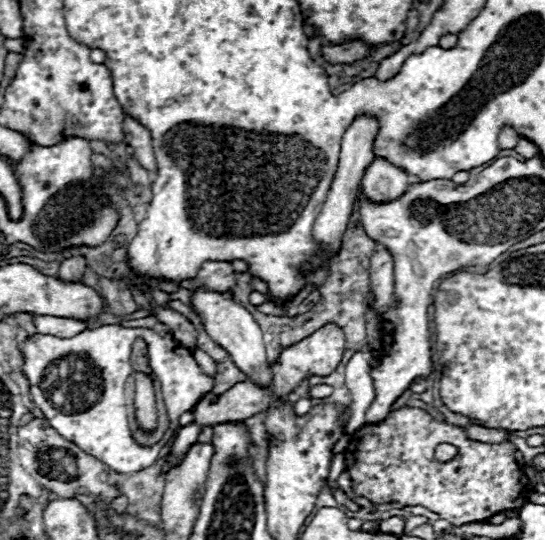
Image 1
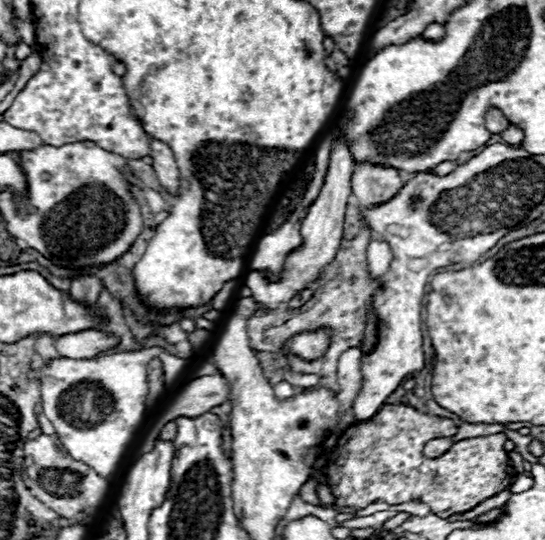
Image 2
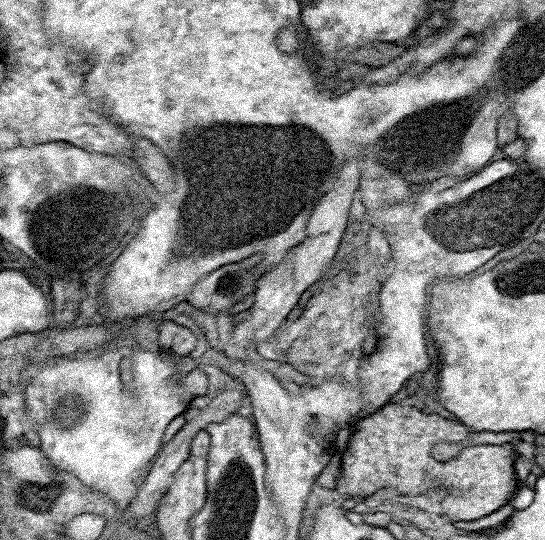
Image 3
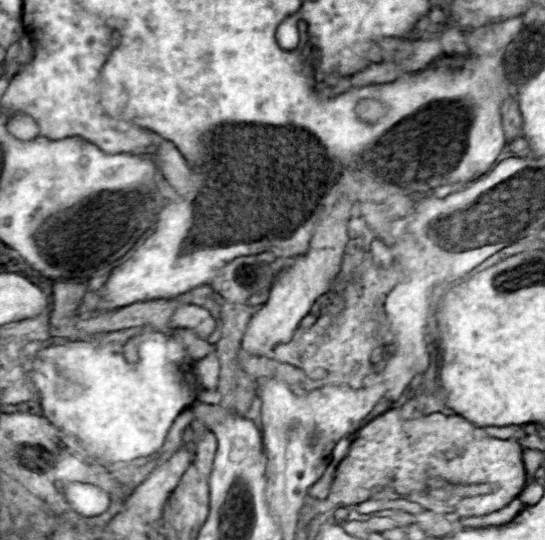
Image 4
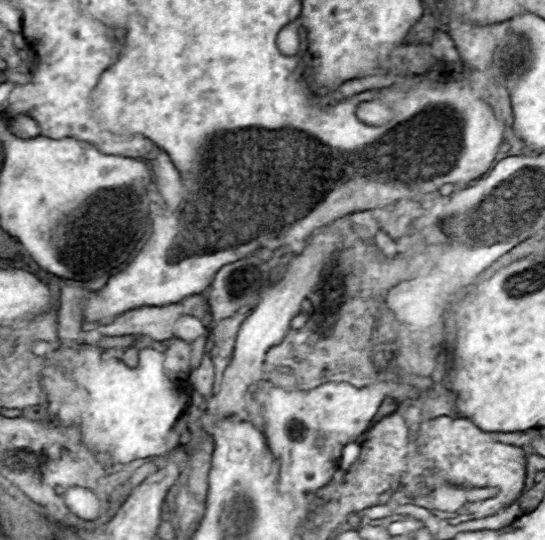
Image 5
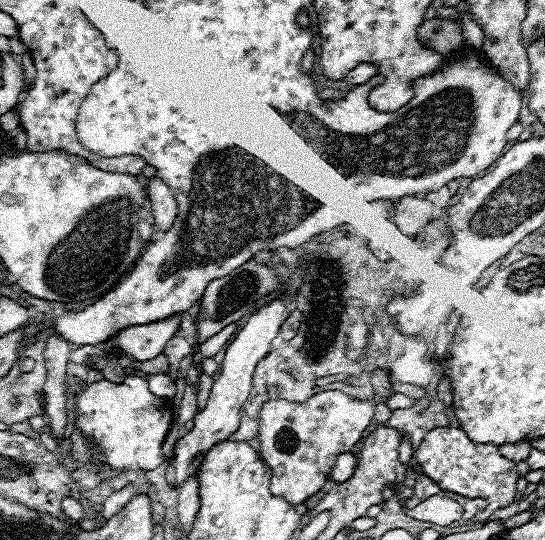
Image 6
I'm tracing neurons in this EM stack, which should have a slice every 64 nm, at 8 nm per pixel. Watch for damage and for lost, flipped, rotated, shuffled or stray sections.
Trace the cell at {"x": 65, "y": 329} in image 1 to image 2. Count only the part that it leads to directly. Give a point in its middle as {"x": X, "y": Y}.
{"x": 85, "y": 345}

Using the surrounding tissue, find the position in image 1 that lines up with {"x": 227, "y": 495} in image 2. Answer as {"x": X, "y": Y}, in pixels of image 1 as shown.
{"x": 263, "y": 502}

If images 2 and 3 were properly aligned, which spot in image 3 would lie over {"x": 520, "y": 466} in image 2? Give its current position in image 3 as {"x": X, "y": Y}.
{"x": 524, "y": 478}

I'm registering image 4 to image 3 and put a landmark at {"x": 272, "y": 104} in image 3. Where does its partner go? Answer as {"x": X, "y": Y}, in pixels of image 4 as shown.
{"x": 274, "y": 103}

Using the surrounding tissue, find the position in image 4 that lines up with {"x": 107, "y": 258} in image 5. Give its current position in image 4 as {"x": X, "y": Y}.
{"x": 108, "y": 259}

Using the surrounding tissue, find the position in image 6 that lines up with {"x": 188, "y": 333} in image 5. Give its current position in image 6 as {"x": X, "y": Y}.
{"x": 173, "y": 352}

